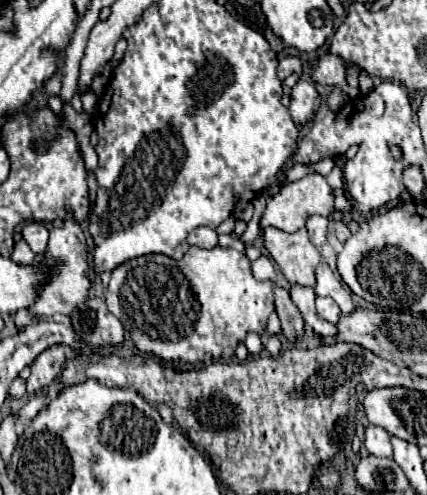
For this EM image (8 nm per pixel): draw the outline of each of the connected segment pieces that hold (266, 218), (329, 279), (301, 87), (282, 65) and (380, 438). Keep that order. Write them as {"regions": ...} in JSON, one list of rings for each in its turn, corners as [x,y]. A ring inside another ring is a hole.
{"regions":[[[[314,171],[314,173],[304,175],[300,181],[286,185],[278,195],[274,195],[274,197],[268,201],[268,207],[266,207],[264,215],[262,215],[260,225],[262,225],[262,229],[268,227],[268,225],[272,225],[272,227],[278,227],[278,229],[282,229],[282,231],[292,233],[292,231],[302,229],[304,223],[308,221],[308,217],[312,217],[312,215],[330,217],[332,211],[334,211],[334,191],[332,191],[332,187],[328,185],[326,177]]],[[[320,263],[316,267],[316,285],[314,285],[314,291],[316,291],[318,297],[332,297],[338,303],[338,307],[342,309],[342,313],[354,311],[354,307],[356,307],[352,297],[350,297],[348,287],[340,279],[340,275],[334,273],[328,267],[328,263]]],[[[300,79],[292,87],[292,101],[290,101],[290,115],[296,125],[306,125],[314,117],[314,109],[318,103],[318,91],[314,83]]],[[[286,55],[278,61],[278,79],[284,83],[284,79],[292,73],[302,73],[302,59],[298,55]]],[[[368,425],[364,429],[364,447],[376,457],[392,457],[392,445],[388,443],[388,439],[390,435],[382,427]]]]}

